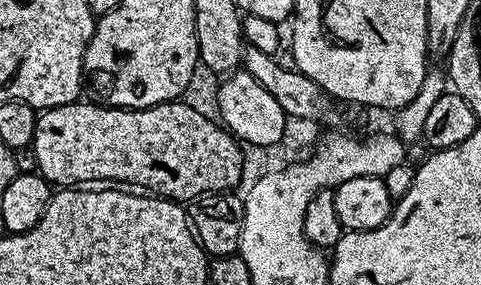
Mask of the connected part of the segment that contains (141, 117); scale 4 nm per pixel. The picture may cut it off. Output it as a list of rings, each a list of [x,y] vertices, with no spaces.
[[[77,100],[70,104],[62,104],[61,106],[50,108],[49,110],[42,110],[39,111],[36,116],[36,127],[34,128],[34,136],[32,137],[30,148],[36,157],[38,173],[41,174],[45,180],[55,184],[57,187],[76,188],[81,184],[123,184],[128,188],[139,188],[141,191],[153,196],[171,198],[184,204],[193,198],[199,198],[201,194],[231,191],[233,187],[235,187],[232,185],[234,185],[236,181],[238,183],[241,181],[242,157],[240,158],[239,148],[241,149],[241,147],[238,145],[237,139],[233,138],[216,118],[207,118],[206,116],[202,116],[202,112],[194,112],[194,108],[187,106],[183,100],[163,102],[157,106],[147,106],[145,110],[126,110],[118,106],[106,106],[96,100],[91,100],[92,102],[84,101],[85,100]]]

